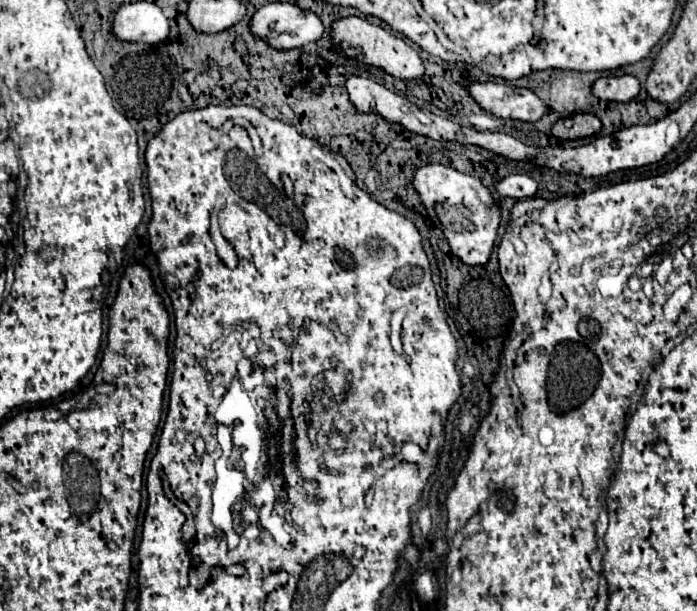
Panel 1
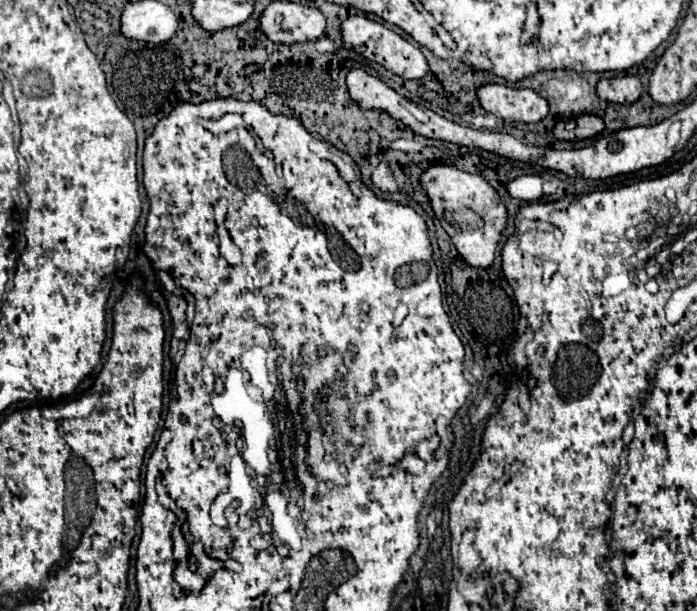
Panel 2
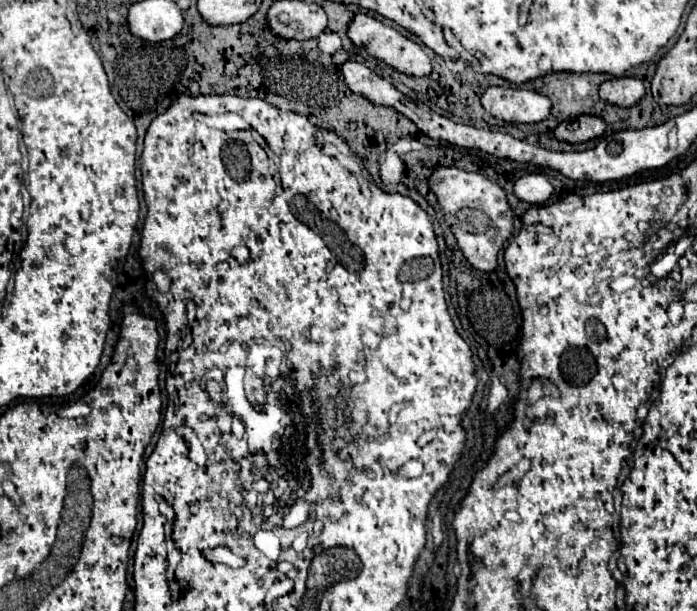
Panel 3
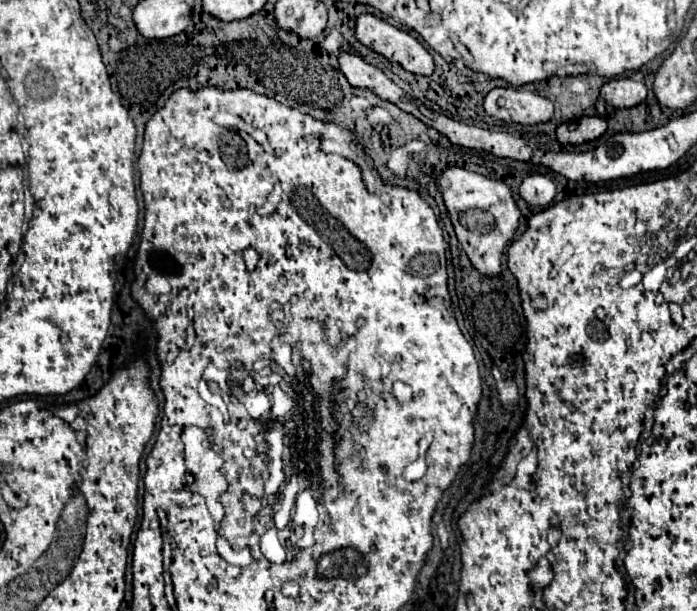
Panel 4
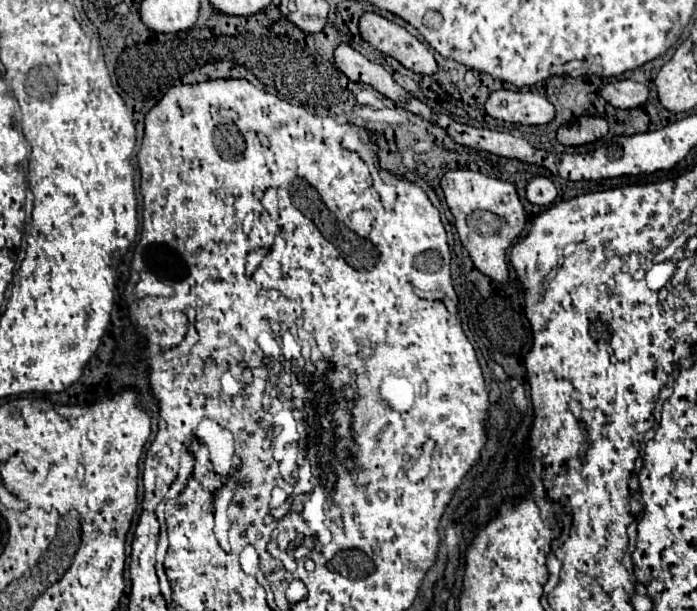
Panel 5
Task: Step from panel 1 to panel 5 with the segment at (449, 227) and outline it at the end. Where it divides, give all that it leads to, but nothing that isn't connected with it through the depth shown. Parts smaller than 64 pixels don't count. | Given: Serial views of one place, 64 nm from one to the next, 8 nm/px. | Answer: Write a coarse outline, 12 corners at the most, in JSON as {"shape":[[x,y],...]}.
{"shape":[[448,170],[440,186],[474,266],[506,282],[526,212],[514,184]]}

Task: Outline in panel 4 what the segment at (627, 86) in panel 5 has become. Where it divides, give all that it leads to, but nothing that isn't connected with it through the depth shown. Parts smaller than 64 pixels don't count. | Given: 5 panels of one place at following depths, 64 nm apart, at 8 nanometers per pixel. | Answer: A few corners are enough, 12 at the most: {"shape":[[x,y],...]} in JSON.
{"shape":[[616,78],[600,96],[616,108],[632,108],[646,98],[646,86]]}

